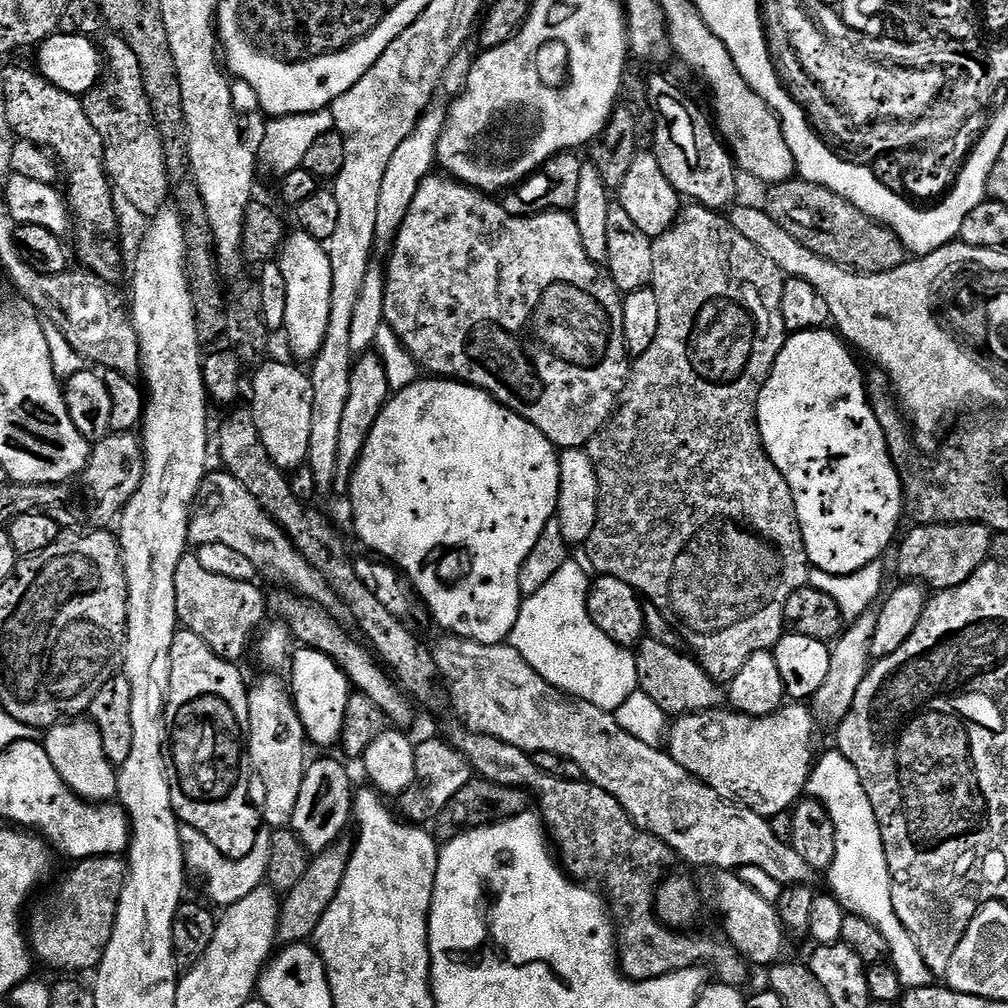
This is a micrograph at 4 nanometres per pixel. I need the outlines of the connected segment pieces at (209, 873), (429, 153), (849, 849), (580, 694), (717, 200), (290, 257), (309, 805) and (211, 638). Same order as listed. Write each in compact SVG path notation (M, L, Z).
M181 827L180 841L184 847L184 859L187 867L191 871L193 868L204 879L204 888L208 891L209 898L213 900L211 903L213 905L220 904L221 909L228 908L236 902L242 902L242 898L246 898L246 894L250 894L267 881L268 863L272 853L271 831L261 831L260 837L256 839L254 850L250 850L250 854L246 854L246 858L237 860L223 856L201 832L193 828Z
M431 107L425 112L408 136L406 142L394 152L394 158L387 164L386 176L379 191L377 221L375 222L375 246L373 260L366 270L365 281L362 284L362 294L355 306L354 317L351 319L350 346L353 355L361 356L371 351L377 343L379 330L384 325L385 286L387 284L387 269L382 259L391 253L391 245L395 241L400 228L409 213L410 204L421 188L421 182L435 169L437 163L437 147L447 124L447 111L442 107Z
M832 750L815 761L806 792L811 799L823 802L838 834L838 854L834 854L834 862L826 873L828 884L832 887L829 888L831 895L835 896L845 913L861 916L866 918L866 922L878 926L878 931L886 938L886 946L890 946L891 968L897 972L905 989L929 987L934 980L932 971L918 950L918 942L914 942L910 930L906 930L898 914L894 914L892 879L886 862L882 830L874 814L874 806L870 806L870 798L866 798L858 770L854 770L840 751Z
M564 564L562 570L538 590L538 594L521 603L510 643L522 658L526 658L526 662L530 662L532 669L542 674L542 678L559 692L615 713L622 702L638 690L640 678L636 658L629 649L619 648L602 634L602 630L598 630L598 626L594 626L588 613L589 569L581 564Z
M662 74L652 75L646 84L649 104L660 116L654 136L652 151L658 158L658 166L665 174L667 181L674 186L677 193L712 211L725 211L735 205L738 196L738 168L733 155L720 143L710 154L700 148L698 132L689 110L679 101L677 86Z
M296 230L285 239L278 263L286 278L286 318L284 328L292 348L307 362L315 361L328 334L332 306L332 267L327 247L310 234Z
M316 760L307 765L301 794L294 810L291 831L308 847L309 853L320 853L345 835L344 827L354 816L354 787L348 772L336 760Z
M185 554L178 564L175 578L176 619L192 631L224 660L240 662L252 644L252 635L265 627L264 615L269 615L270 600L253 581L235 581L207 571L196 554Z

